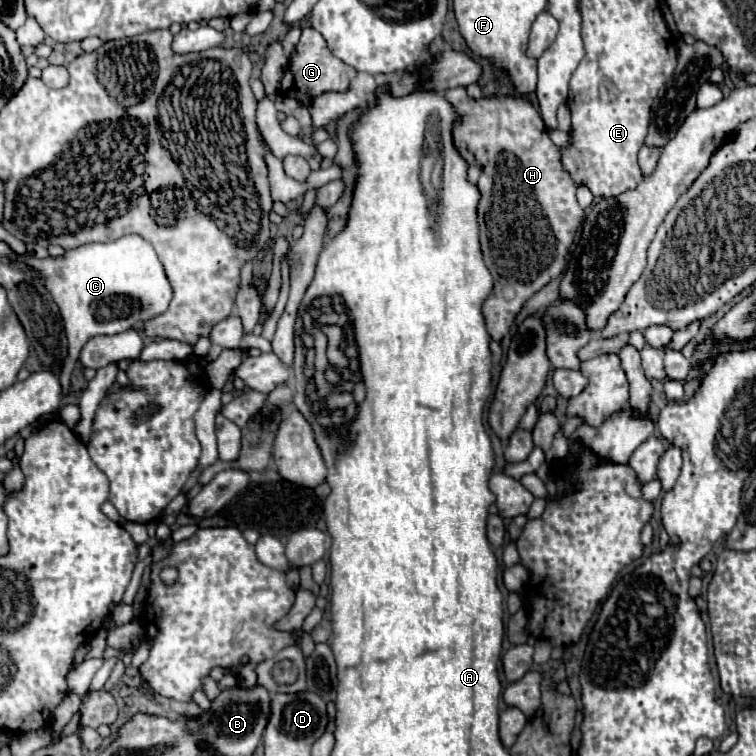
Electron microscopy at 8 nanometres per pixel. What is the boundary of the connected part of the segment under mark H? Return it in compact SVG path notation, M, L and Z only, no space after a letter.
M452 88L444 92L446 100L454 106L458 120L452 128L454 146L466 162L470 154L480 166L482 174L478 180L478 190L482 194L478 204L480 222L480 244L488 270L494 278L492 294L482 304L482 314L486 320L486 330L492 340L500 342L520 312L522 304L540 288L544 288L552 278L560 276L566 268L566 252L574 240L578 226L584 220L584 210L576 200L576 186L570 176L560 166L558 146L548 138L546 126L540 112L524 98L482 98L470 100L464 88Z

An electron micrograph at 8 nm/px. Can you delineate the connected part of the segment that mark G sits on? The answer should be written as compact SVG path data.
M304 28L300 42L296 44L288 68L282 78L280 92L288 98L294 98L298 102L310 102L318 98L322 92L346 92L350 88L350 82L354 80L356 70L342 60L338 60L326 46L326 40L314 30L314 28Z

